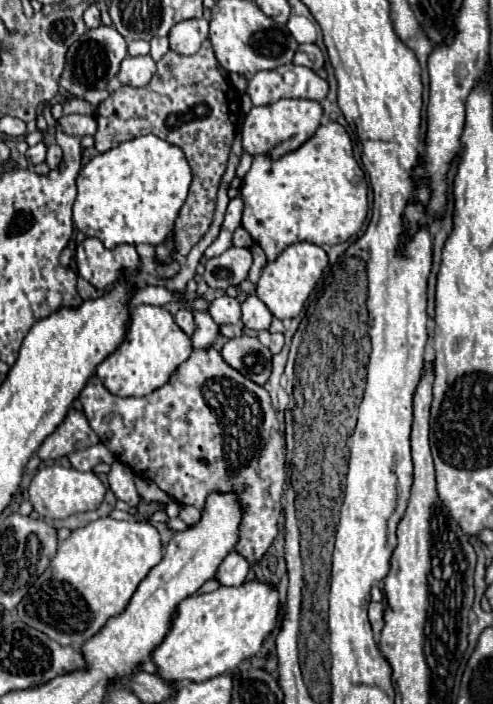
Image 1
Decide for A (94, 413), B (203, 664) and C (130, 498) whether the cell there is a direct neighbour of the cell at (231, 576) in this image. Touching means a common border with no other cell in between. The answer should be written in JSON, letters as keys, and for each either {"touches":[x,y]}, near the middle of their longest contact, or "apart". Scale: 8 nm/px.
{"A":{"touches":[243,556]},"B":{"touches":[233,585]},"C":"apart"}

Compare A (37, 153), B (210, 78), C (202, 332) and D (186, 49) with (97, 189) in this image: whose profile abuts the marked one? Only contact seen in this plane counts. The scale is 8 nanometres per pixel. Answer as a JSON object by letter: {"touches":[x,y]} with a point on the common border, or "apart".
{"A":"apart","B":{"touches":[187,163]},"C":"apart","D":"apart"}

